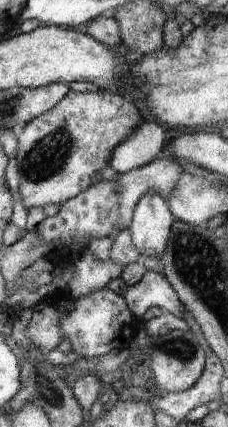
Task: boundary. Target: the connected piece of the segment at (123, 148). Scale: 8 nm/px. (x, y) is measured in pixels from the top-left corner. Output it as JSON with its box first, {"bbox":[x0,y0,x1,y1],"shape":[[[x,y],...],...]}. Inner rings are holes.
{"bbox":[110,120,165,174],"shape":[[[144,120],[115,148],[110,164],[118,174],[135,168],[143,168],[162,152],[165,135],[161,126],[152,120]]]}

